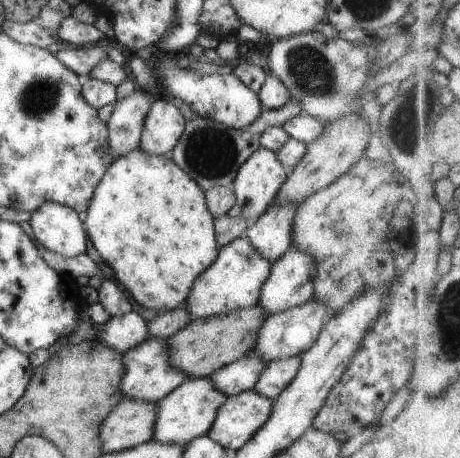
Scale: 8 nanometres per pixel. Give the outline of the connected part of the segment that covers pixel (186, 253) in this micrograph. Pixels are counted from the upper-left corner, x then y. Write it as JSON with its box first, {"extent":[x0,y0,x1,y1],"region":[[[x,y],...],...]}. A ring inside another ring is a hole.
{"extent":[84,147,220,313],"region":[[[139,147],[130,151],[128,155],[124,157],[118,157],[108,167],[108,171],[104,173],[100,183],[94,190],[94,195],[90,200],[90,205],[86,210],[86,219],[84,219],[84,227],[87,231],[88,237],[90,237],[94,247],[97,249],[100,257],[112,268],[116,274],[116,279],[120,282],[122,287],[128,290],[128,293],[146,309],[152,309],[158,313],[167,312],[171,309],[180,307],[186,301],[192,284],[195,279],[214,263],[216,256],[218,255],[220,246],[216,241],[216,233],[214,231],[214,220],[211,211],[208,209],[205,191],[194,181],[191,177],[188,177],[171,158],[170,154],[149,154],[146,151],[142,151]]]}

